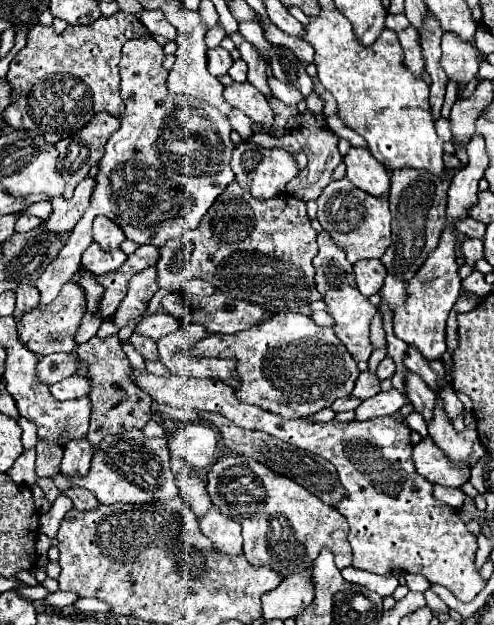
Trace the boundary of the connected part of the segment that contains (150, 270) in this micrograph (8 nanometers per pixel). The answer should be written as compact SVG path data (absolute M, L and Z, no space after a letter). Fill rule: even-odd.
M147 267L145 271L139 271L129 281L131 289L127 291L121 307L113 315L113 321L117 327L123 327L129 319L139 317L143 311L147 311L149 299L159 289L157 285L157 267Z

